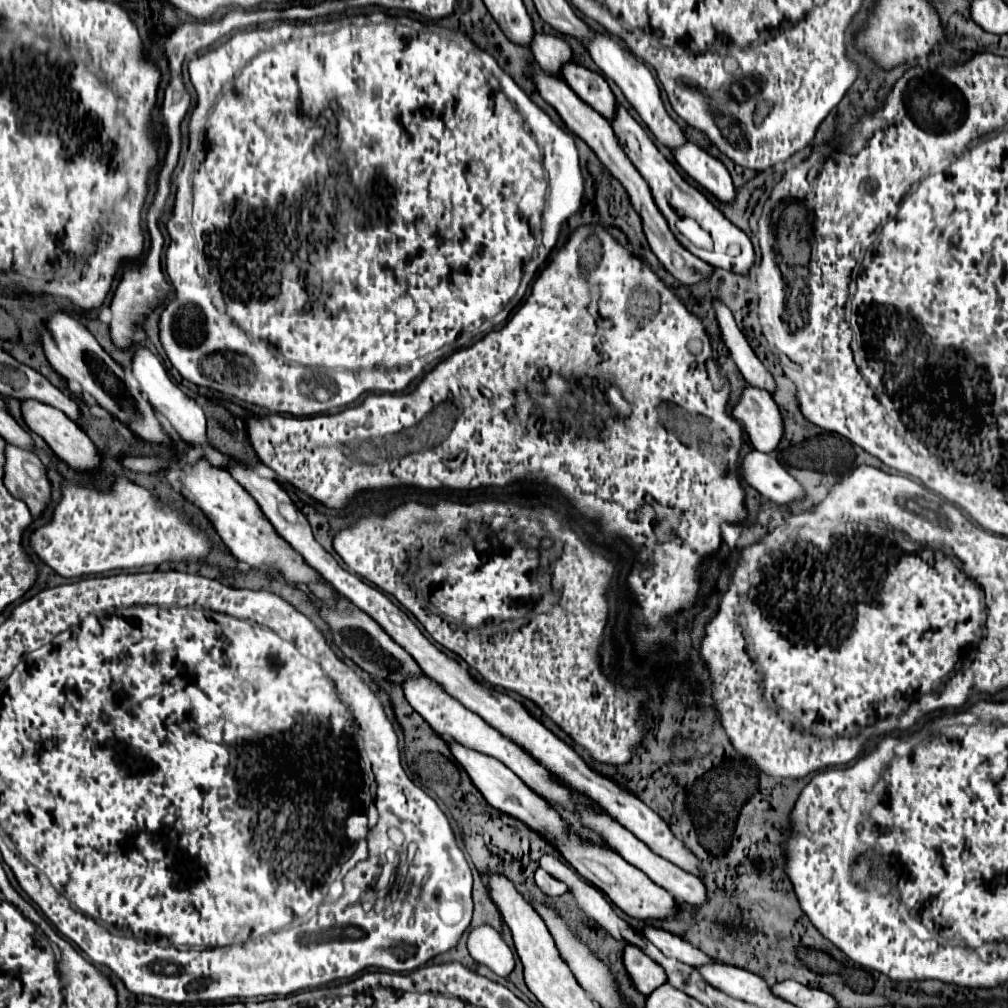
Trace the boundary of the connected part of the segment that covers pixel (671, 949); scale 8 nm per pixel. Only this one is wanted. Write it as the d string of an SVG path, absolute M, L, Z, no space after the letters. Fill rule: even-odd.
M644 928L644 936L656 946L660 948L666 956L672 956L684 964L690 964L690 966L704 966L704 964L722 964L720 960L714 960L710 958L708 954L704 954L702 950L698 950L696 946L692 946L690 942L686 942L684 938L676 936L676 934L670 934L666 930L660 930L660 928Z

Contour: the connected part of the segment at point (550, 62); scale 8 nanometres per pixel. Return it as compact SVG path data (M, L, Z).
M540 32L534 34L530 50L532 50L534 60L540 66L540 70L550 76L556 76L556 78L562 78L562 68L572 58L570 46L564 38L540 34Z

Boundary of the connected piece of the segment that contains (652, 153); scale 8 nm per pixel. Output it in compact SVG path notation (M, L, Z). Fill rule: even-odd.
M618 106L618 112L616 112L616 118L612 120L612 126L614 126L614 132L616 136L620 138L626 154L630 156L630 160L634 162L634 166L638 168L638 172L644 174L650 190L652 190L652 196L660 208L660 212L666 216L668 220L668 226L670 230L676 234L676 238L680 240L680 244L684 248L688 248L694 256L702 258L704 262L712 264L714 268L722 268L722 270L728 270L728 272L734 272L738 276L746 276L750 272L750 268L754 266L754 260L756 260L756 254L754 254L754 248L752 248L752 242L750 238L740 230L736 228L718 208L714 208L710 204L710 200L694 186L690 186L680 174L678 170L660 154L660 150L656 148L656 144L650 140L650 136L644 132L644 128L626 112L626 108ZM678 212L682 212L684 216L690 216L694 218L706 232L710 232L712 240L714 240L714 248L712 250L702 250L702 248L696 248L690 240L686 240L674 226L674 222L680 218Z

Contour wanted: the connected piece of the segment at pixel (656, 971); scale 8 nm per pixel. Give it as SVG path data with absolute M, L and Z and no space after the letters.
M628 944L624 950L624 966L634 982L634 986L642 992L642 994L652 994L658 986L666 984L666 972L664 968L654 962L650 956L646 956L638 946Z

